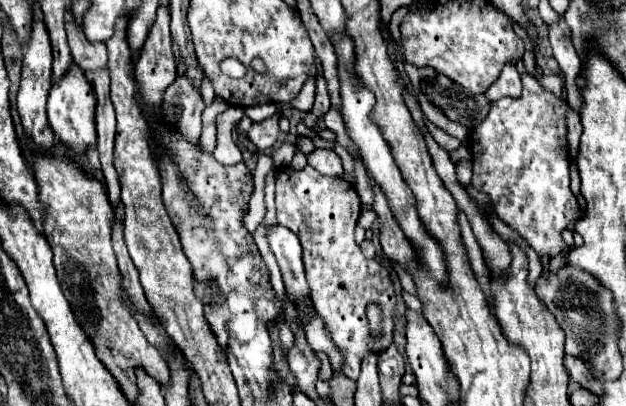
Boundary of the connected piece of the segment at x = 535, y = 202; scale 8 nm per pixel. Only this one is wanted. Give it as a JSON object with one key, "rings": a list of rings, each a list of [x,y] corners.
{"rings":[[[530,73],[522,75],[522,85],[524,89],[520,97],[504,97],[494,101],[486,119],[470,131],[466,141],[474,163],[474,177],[470,185],[490,195],[498,217],[516,229],[538,255],[556,257],[566,249],[566,243],[560,237],[562,229],[580,217],[578,199],[570,191],[570,157],[566,141],[566,115],[570,107],[564,99],[544,89]]]}

